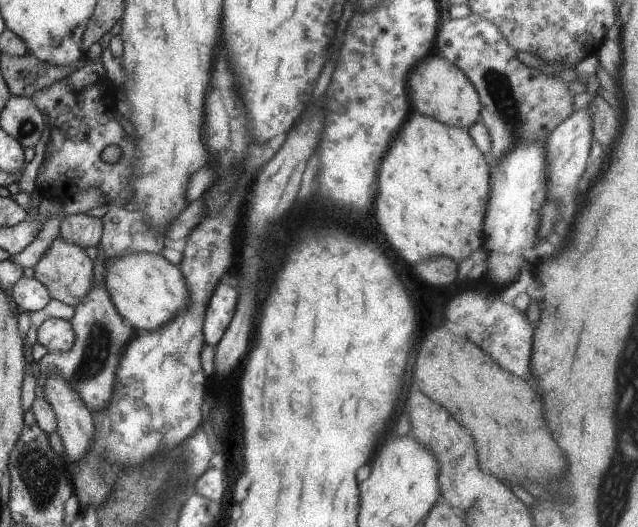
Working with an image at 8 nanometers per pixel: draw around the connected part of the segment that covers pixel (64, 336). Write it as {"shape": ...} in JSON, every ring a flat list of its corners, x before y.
{"shape":[[48,318,36,330,36,339,46,352,64,352,73,344,71,323,61,318]]}

